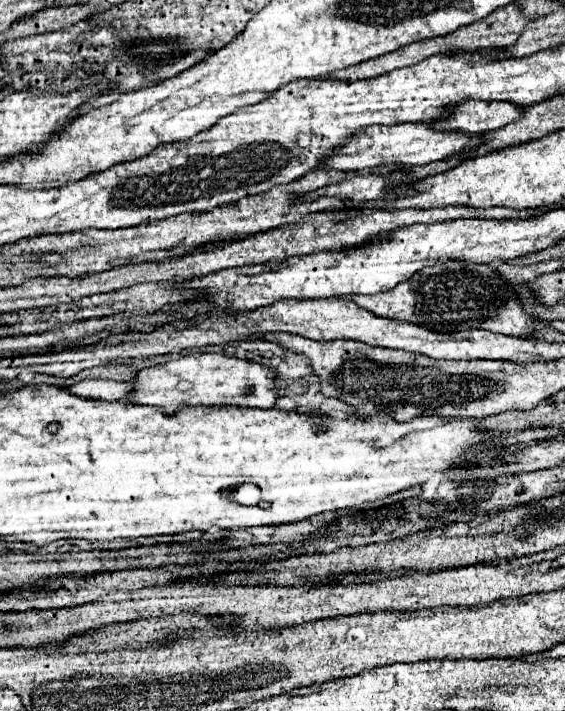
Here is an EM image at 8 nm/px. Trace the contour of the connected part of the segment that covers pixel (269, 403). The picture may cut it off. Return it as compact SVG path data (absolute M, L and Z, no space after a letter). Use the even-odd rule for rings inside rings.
M205 353L205 355L181 355L177 359L171 359L163 365L147 367L137 373L133 385L135 389L129 395L131 403L137 405L153 405L161 407L165 413L173 413L177 407L187 405L235 405L235 407L257 407L257 409L271 409L275 405L275 399L279 397L279 387L275 383L277 375L271 367L237 359L237 357L225 357L217 353Z

